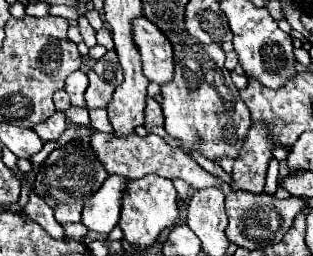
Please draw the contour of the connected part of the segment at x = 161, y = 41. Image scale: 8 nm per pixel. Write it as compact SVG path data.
M136 17L132 21L132 39L140 51L144 75L160 85L164 81L170 81L174 59L172 59L172 45L164 37L164 33L160 33L156 25L146 21L146 17Z

